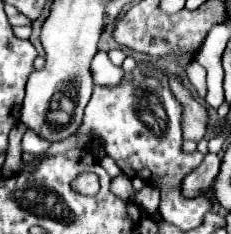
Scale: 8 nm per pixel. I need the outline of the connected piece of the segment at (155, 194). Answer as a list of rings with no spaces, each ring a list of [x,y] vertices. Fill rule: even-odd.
[[[145,185],[136,193],[134,202],[140,205],[147,213],[152,213],[159,207],[160,192],[155,186]]]

